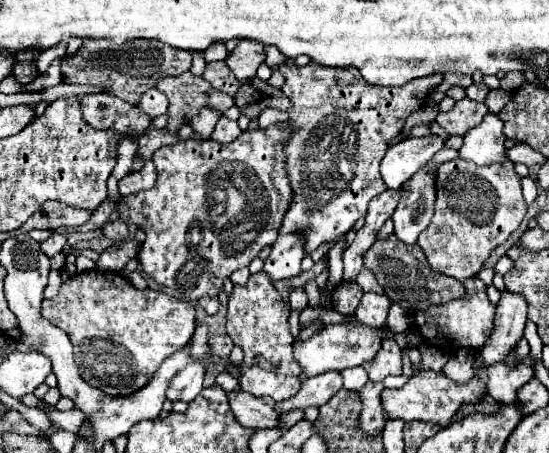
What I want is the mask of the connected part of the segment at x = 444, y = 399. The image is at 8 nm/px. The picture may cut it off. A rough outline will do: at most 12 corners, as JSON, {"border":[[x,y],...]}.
{"border":[[427,370],[403,388],[385,388],[389,418],[445,428],[463,402],[477,402],[485,384],[457,384]]}

